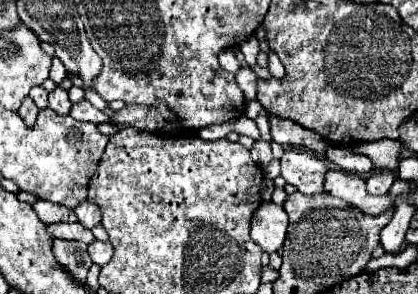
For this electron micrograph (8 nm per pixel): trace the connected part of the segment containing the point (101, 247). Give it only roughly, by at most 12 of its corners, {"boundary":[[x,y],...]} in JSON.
{"boundary":[[94,240],[88,254],[94,264],[112,260],[112,244]]}

